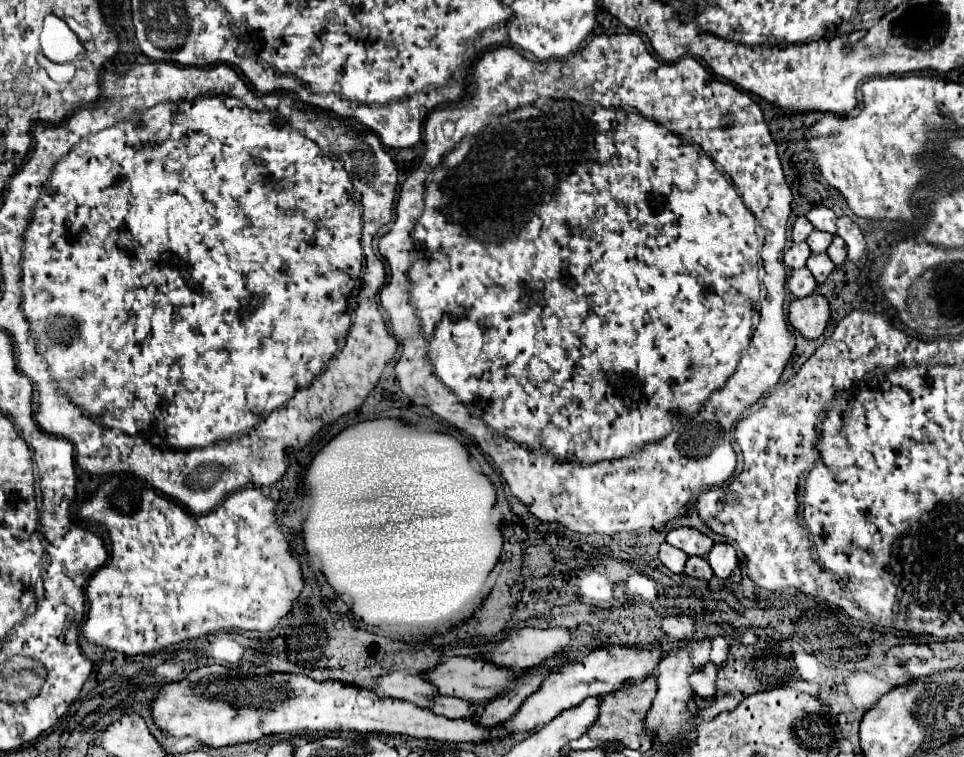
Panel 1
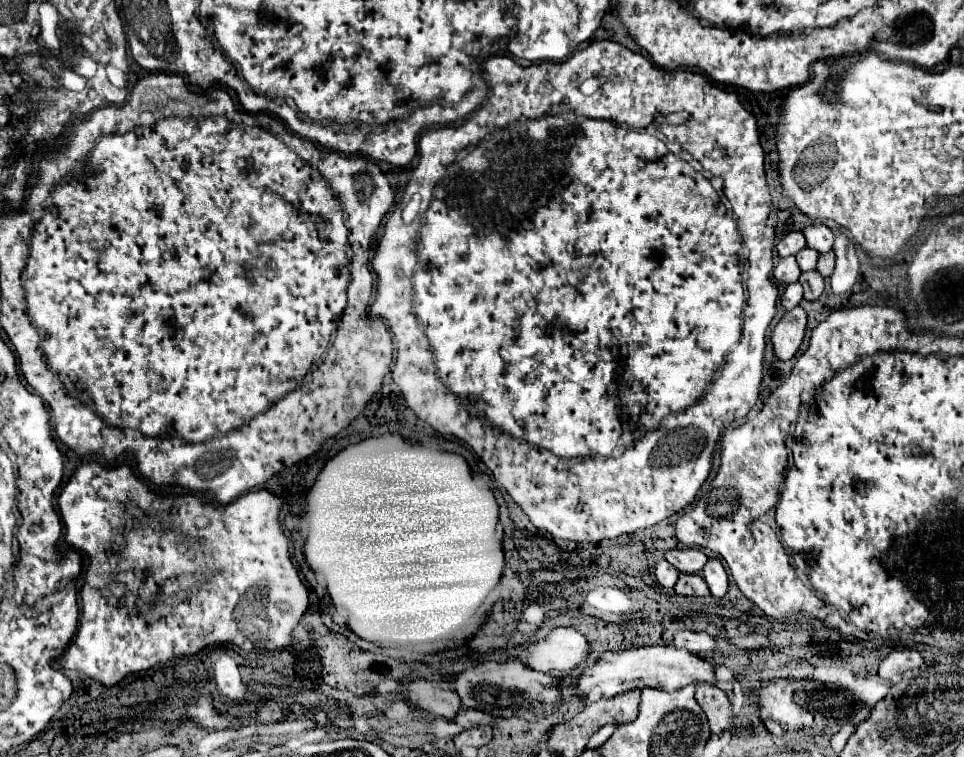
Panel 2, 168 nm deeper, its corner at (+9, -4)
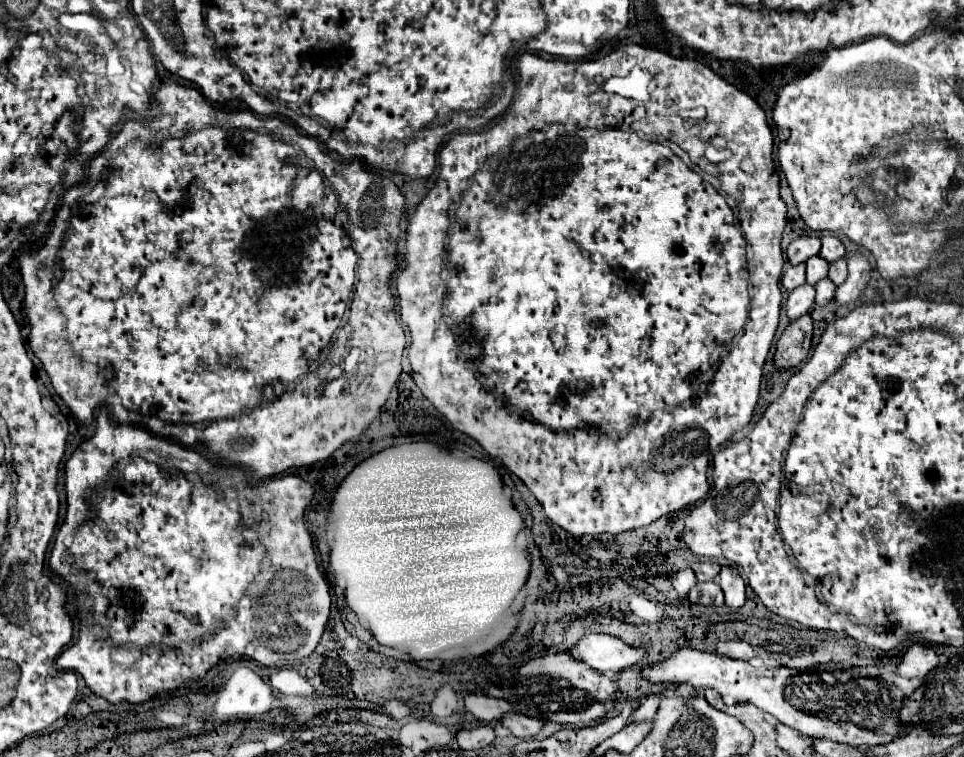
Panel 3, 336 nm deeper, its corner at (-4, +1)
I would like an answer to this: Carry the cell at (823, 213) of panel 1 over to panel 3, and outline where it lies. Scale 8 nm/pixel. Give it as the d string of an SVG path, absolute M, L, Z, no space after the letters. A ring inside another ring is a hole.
M823 235L821 241L823 241L823 247L819 251L819 257L823 257L825 261L837 261L845 257L845 247L835 235Z

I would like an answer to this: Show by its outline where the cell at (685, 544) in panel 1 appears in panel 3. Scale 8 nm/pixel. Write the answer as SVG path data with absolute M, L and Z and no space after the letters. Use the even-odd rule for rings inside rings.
M695 561L691 565L691 569L695 571L697 581L713 581L721 571L721 567L717 563L705 563L705 561Z

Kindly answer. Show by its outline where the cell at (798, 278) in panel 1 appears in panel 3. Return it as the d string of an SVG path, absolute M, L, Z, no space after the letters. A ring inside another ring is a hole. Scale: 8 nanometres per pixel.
M805 283L805 285L797 287L795 291L791 291L789 297L787 297L787 305L785 305L789 321L799 319L801 315L809 313L813 303L815 303L815 289L811 285Z

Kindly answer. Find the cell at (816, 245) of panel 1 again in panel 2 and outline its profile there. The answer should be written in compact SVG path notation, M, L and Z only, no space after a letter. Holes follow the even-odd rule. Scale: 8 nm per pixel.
M802 248L796 254L796 260L800 264L800 270L814 270L816 268L816 260L818 260L818 252L812 252L812 248Z

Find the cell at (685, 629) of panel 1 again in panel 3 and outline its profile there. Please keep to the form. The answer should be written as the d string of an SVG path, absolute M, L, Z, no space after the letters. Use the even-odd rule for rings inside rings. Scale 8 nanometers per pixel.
M723 641L723 643L717 643L717 651L725 657L731 657L731 659L741 659L741 661L751 661L757 657L755 649L745 643L745 641Z

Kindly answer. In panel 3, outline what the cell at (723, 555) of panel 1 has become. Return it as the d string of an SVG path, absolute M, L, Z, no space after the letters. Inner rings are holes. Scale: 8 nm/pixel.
M723 567L717 577L717 585L721 585L725 605L729 609L741 609L745 605L745 581L735 567Z

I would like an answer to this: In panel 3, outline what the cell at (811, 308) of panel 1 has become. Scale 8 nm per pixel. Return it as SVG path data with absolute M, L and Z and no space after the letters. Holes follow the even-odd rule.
M807 315L793 321L777 341L773 363L777 369L791 369L803 363L811 349L811 335L813 335L813 321Z

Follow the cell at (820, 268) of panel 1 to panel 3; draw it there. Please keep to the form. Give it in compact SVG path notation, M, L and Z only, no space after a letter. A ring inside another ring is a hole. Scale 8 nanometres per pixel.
M821 279L815 285L815 291L817 291L817 297L815 297L817 305L827 305L835 297L835 285L829 279Z

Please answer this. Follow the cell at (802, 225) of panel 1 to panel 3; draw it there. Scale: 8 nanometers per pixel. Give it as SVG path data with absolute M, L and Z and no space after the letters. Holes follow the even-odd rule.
M799 237L795 239L789 247L787 247L787 259L791 265L799 265L805 263L809 257L817 255L821 249L821 239L819 237Z

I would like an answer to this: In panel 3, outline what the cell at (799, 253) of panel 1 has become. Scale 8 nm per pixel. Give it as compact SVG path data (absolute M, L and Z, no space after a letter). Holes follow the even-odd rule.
M795 265L795 267L787 267L783 277L781 277L781 283L787 291L793 291L795 287L803 285L805 283L805 265Z

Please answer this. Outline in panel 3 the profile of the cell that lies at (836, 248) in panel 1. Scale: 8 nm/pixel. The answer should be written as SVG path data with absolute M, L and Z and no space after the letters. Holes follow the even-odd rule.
M837 259L837 261L831 263L831 267L829 267L829 279L835 285L841 285L847 279L847 263L845 263L845 259Z

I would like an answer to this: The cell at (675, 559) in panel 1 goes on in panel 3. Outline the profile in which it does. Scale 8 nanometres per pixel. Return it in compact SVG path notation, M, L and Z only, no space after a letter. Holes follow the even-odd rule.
M689 567L677 571L675 577L673 577L673 587L679 593L679 597L687 597L687 593L691 591L691 587L695 583L697 583L697 579L695 579L695 575L693 575L693 571Z

